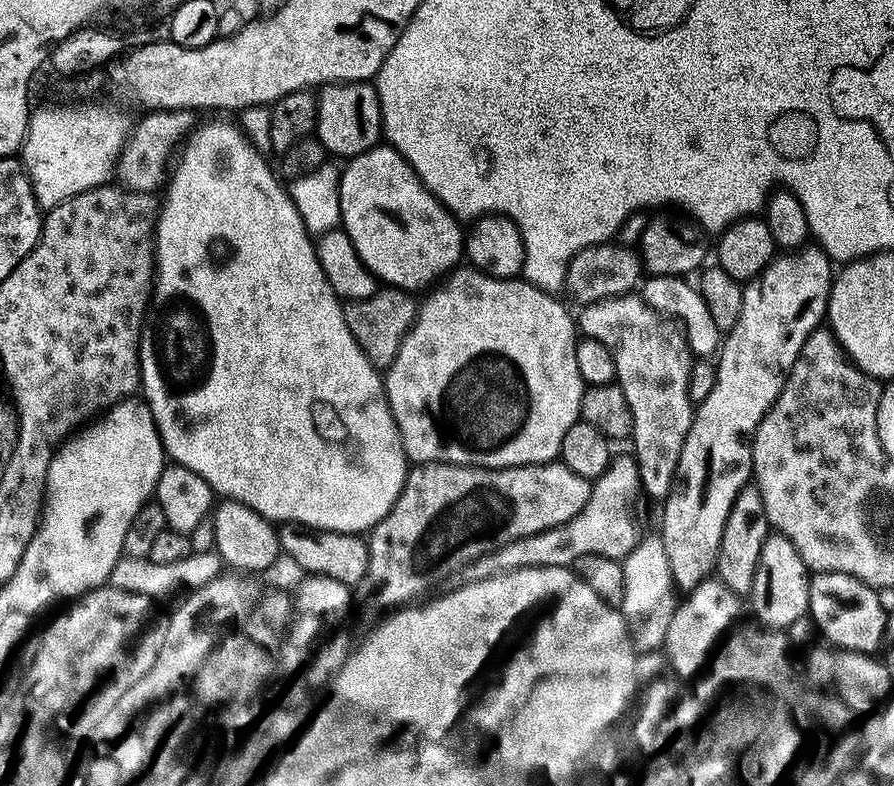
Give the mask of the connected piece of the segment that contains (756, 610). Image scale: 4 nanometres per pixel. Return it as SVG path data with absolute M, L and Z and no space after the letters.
M769 534L762 546L758 566L754 570L754 582L750 593L752 612L759 623L773 630L791 629L798 618L808 615L808 582L810 570L802 562L798 550L790 538L779 534Z

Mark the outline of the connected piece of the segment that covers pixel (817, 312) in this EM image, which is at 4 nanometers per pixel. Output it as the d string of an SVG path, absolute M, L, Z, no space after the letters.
M805 246L777 255L753 280L743 285L742 314L738 314L734 330L727 332L719 347L714 390L710 390L701 404L695 405L690 430L678 458L676 480L667 498L662 501L664 518L660 522L658 535L664 543L672 583L681 593L692 592L698 582L709 579L715 573L718 546L722 546L722 530L726 530L730 506L734 506L734 498L738 498L740 491L749 487L752 480L752 437L778 398L802 350L802 342L806 342L814 329L825 323L833 279L834 264L823 248Z

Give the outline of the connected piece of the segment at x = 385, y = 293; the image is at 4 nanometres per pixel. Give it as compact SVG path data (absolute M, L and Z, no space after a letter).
M380 286L365 300L350 300L344 304L346 326L350 326L354 342L358 342L366 358L370 358L370 362L378 370L386 370L394 362L406 334L412 329L418 311L418 300L412 296L415 295L403 288Z

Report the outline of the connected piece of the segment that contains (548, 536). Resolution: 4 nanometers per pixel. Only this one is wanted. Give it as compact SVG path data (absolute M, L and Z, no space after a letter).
M617 455L608 469L597 480L592 481L590 498L586 506L570 522L542 530L530 538L518 538L490 554L480 556L467 565L469 577L485 580L501 576L519 568L567 568L575 565L582 554L602 554L602 558L624 561L640 545L640 500L642 489L635 455Z

